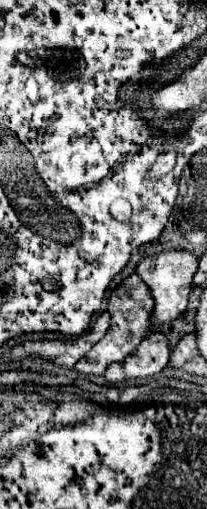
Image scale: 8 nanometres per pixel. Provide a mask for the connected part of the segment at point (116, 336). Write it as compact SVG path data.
M137 274L129 276L119 288L113 290L113 294L109 298L107 312L111 314L111 320L109 320L107 334L75 364L75 370L79 374L101 376L109 364L121 362L125 356L129 356L129 352L133 352L133 348L137 348L137 344L147 336L147 332L151 328L151 324L149 324L151 310L153 310L153 298L149 294L149 288L143 284L143 280Z

